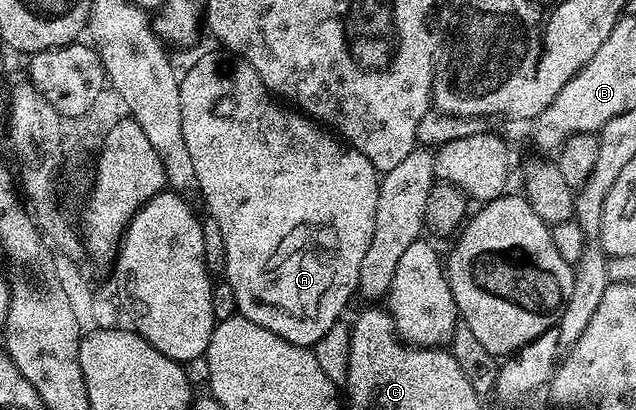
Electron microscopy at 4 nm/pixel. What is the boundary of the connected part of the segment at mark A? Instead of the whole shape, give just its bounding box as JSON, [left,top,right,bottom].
[180,53,380,348]

